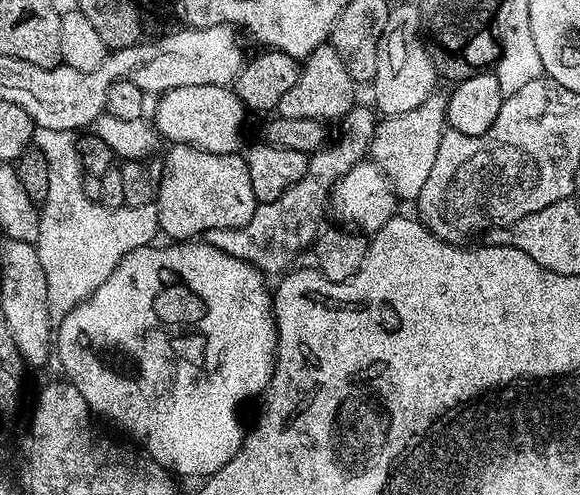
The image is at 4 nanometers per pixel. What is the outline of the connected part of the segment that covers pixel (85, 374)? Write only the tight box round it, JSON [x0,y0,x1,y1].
[55,242,279,478]

